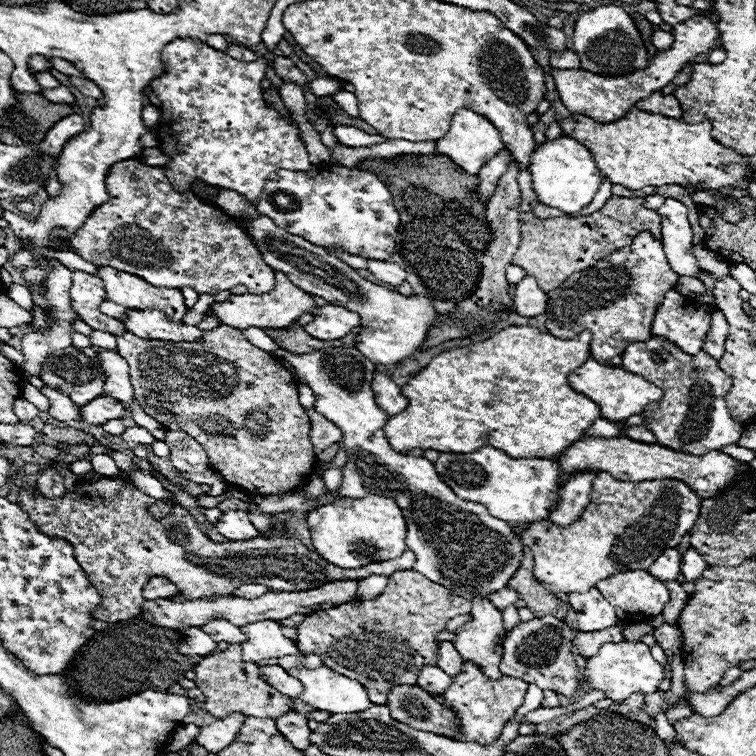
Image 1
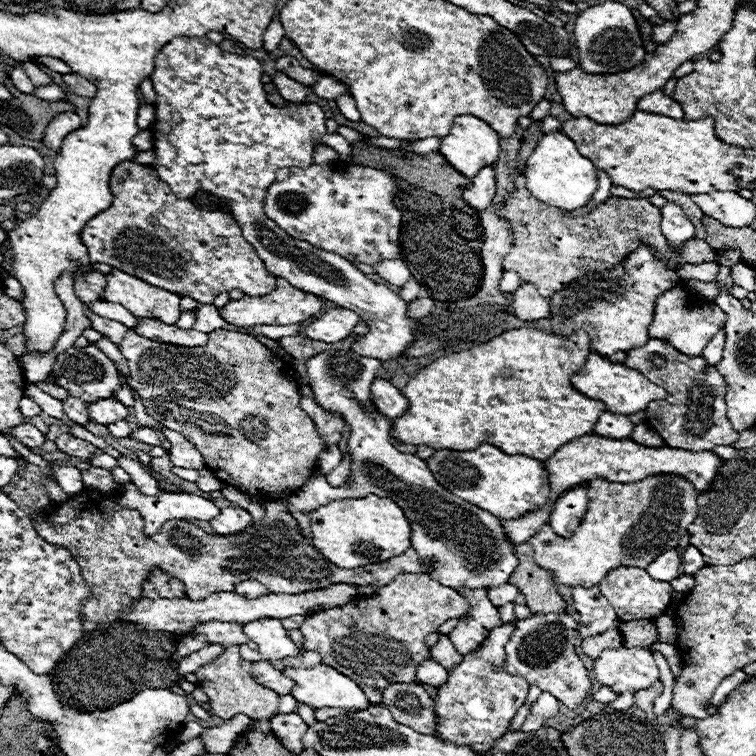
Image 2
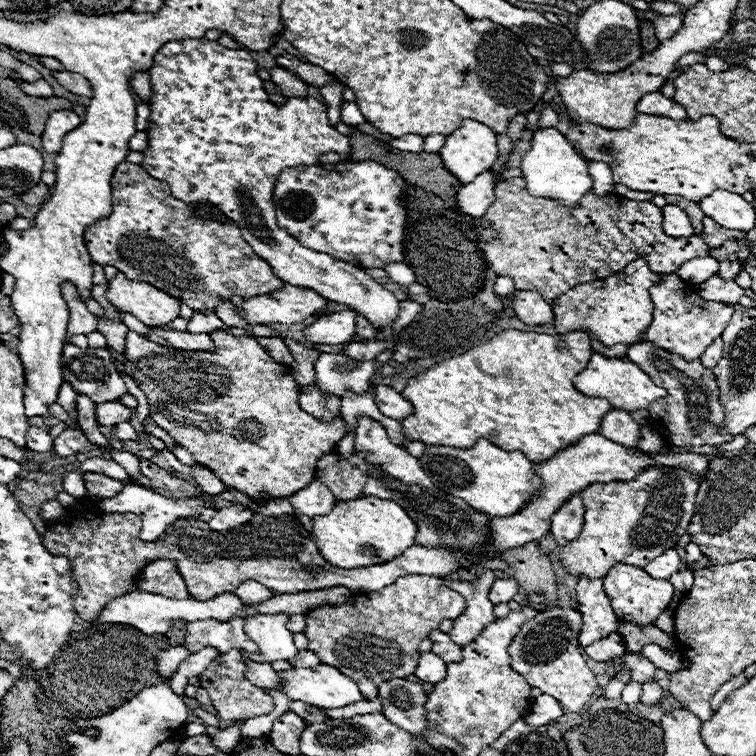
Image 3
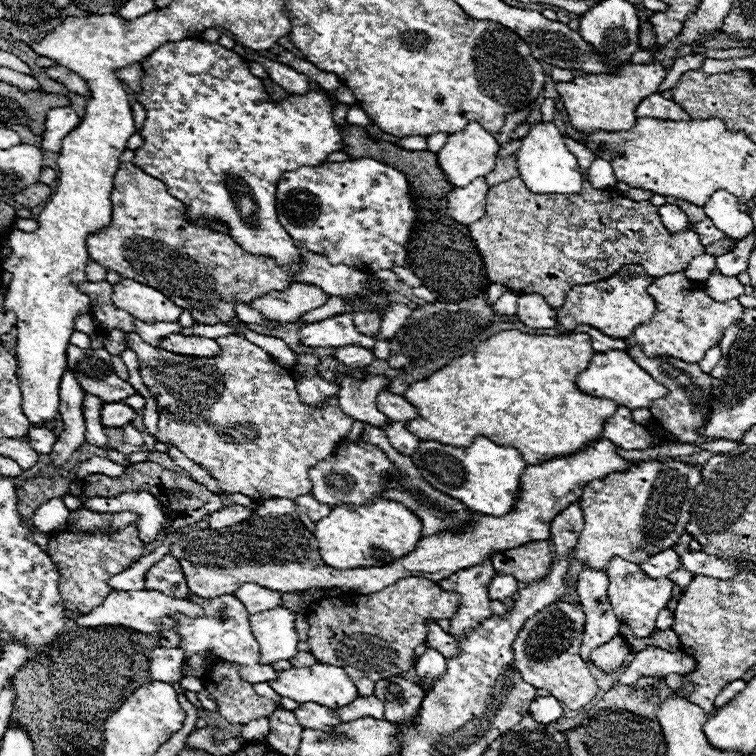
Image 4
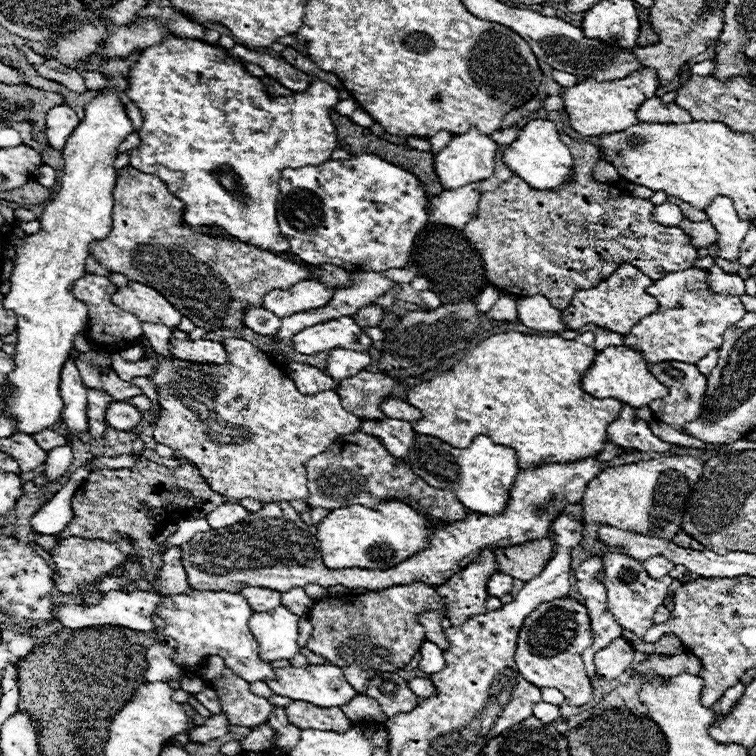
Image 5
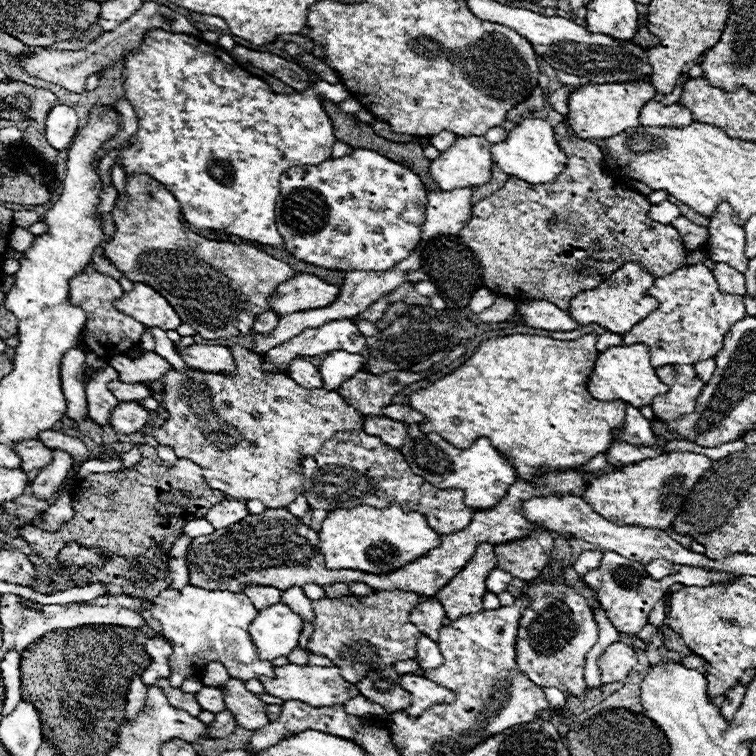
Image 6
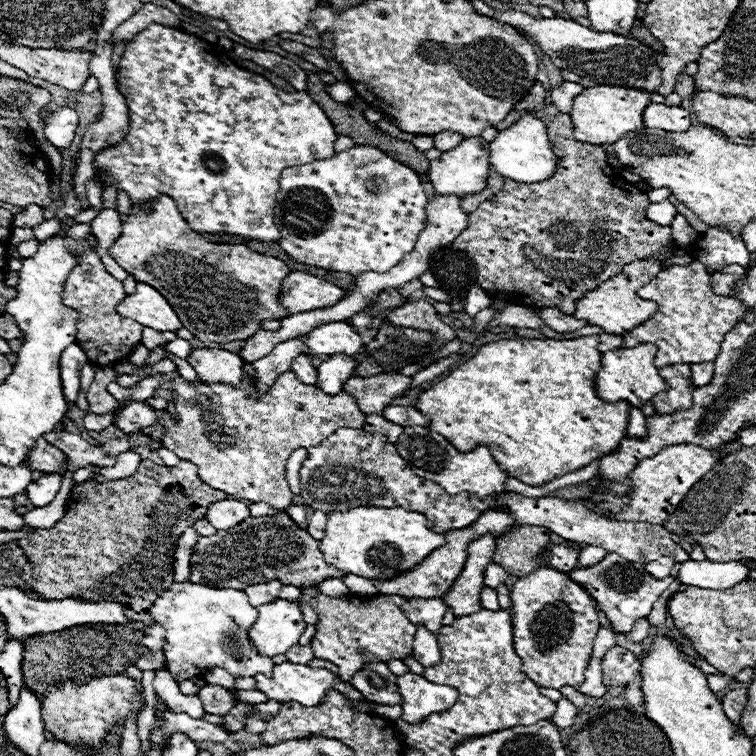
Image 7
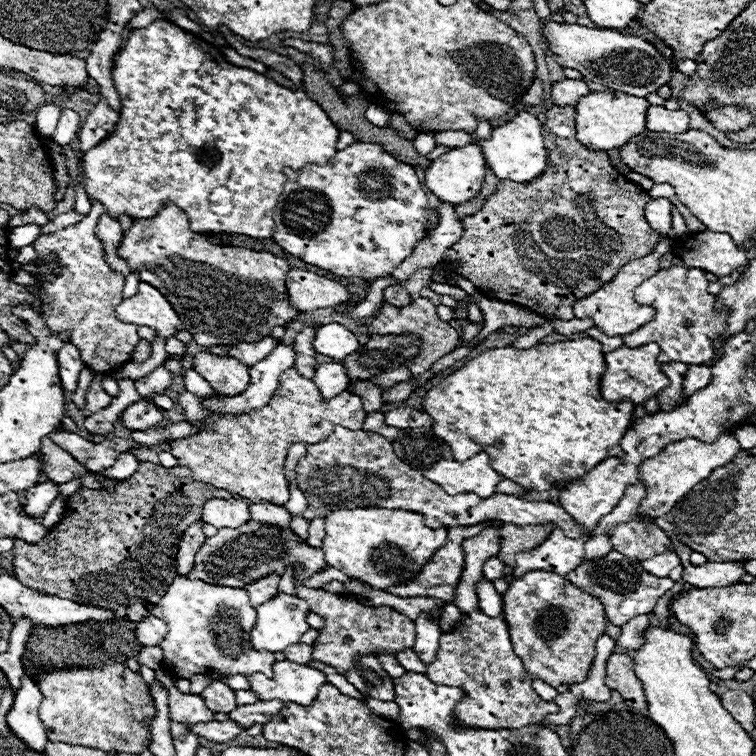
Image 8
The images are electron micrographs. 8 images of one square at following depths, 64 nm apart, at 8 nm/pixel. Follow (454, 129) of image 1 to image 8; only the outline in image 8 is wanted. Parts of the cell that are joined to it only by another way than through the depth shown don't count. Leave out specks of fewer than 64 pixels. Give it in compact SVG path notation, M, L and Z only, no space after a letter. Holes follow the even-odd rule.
M474 140L472 144L460 146L456 150L448 150L442 154L438 160L432 160L432 164L426 168L426 186L442 200L442 202L452 202L452 204L462 204L474 198L484 182L484 172L486 172L486 162L484 162L484 152L480 144Z

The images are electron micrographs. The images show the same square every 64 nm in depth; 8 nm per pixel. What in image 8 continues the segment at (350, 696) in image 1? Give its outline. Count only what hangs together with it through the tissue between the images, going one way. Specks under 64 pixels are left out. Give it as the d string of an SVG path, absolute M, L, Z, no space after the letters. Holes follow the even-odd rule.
M290 660L274 662L274 678L266 678L264 674L248 676L250 690L254 690L262 700L280 700L280 702L296 702L302 706L310 706L322 684L326 684L324 672L304 666L292 664Z

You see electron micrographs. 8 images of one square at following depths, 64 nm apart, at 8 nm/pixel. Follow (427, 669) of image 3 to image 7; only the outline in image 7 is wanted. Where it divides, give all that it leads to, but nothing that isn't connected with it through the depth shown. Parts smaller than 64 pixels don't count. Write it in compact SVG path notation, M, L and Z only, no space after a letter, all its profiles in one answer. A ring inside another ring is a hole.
M418 628L416 640L414 640L414 658L424 668L430 668L434 664L440 664L442 656L440 656L440 648L438 648L436 634L428 632L426 628Z

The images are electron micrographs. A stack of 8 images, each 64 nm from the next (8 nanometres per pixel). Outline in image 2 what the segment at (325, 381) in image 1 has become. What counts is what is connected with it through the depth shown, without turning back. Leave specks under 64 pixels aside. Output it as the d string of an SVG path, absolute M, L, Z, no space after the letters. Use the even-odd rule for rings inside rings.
M330 350L320 352L306 360L306 374L314 390L314 398L326 412L338 414L350 430L348 452L350 452L350 476L352 486L332 487L325 476L314 474L300 492L290 496L292 506L298 512L312 512L332 500L364 498L376 494L380 498L392 498L406 514L412 536L410 548L420 554L420 560L428 568L426 574L440 584L454 588L490 590L508 582L516 570L518 556L514 554L516 544L510 544L500 520L482 508L460 500L444 486L436 482L426 462L414 454L402 454L390 444L390 420L378 410L366 410L362 404L372 402L370 384L376 378L380 360L358 356L352 350Z

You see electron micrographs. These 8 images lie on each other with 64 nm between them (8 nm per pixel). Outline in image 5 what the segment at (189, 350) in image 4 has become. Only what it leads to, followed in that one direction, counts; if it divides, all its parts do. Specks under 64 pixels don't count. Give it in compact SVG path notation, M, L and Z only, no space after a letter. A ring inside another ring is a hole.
M172 338L168 344L170 352L180 360L192 360L192 362L206 362L206 364L224 364L226 362L226 350L220 342L212 340L176 340Z

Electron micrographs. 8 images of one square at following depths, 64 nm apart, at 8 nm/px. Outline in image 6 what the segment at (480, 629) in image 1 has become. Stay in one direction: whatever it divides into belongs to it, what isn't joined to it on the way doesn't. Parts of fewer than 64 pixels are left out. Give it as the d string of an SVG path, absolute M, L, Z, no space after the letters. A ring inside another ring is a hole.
M480 544L476 556L464 566L448 586L444 586L434 598L444 606L446 616L454 622L466 614L482 612L482 598L486 594L486 578L496 568L496 556L492 544Z

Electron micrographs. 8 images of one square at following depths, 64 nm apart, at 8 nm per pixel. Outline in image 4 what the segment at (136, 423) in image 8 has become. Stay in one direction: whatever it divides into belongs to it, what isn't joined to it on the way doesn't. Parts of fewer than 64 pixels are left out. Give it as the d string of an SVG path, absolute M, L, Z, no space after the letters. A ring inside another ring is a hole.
M110 402L102 406L100 418L106 424L106 428L122 428L124 424L130 424L134 420L136 412L126 406L124 402Z

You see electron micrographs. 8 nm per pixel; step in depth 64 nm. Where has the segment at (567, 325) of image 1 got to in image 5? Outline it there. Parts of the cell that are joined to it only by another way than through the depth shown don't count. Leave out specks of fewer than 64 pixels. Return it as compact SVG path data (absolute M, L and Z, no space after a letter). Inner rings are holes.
M622 264L610 278L600 282L594 288L578 290L568 308L562 310L562 322L570 330L578 330L584 324L596 324L608 332L616 332L620 336L626 336L634 324L638 324L642 318L650 316L658 310L658 302L646 294L646 288L652 284L652 278L640 272L640 268L632 264Z

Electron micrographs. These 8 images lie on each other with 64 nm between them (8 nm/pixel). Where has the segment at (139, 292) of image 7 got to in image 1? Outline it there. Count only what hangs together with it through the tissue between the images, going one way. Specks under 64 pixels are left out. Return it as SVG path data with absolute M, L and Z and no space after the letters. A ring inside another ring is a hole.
M104 266L94 276L104 282L106 300L124 308L160 308L172 320L182 320L188 312L184 296L176 288L156 288L144 278Z

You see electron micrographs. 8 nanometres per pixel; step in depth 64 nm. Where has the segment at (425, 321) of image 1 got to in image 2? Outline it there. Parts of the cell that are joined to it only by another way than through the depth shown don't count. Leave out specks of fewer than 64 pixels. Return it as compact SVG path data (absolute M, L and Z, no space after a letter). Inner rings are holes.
M174 38L168 42L156 56L156 72L152 72L150 80L154 92L158 94L156 108L156 124L150 128L154 136L154 154L158 176L170 184L172 192L180 198L192 198L196 190L206 190L216 198L230 200L232 216L238 220L246 240L256 248L260 258L264 260L266 268L274 276L286 278L294 288L320 296L324 300L334 302L336 306L354 310L370 330L380 330L382 338L358 338L352 344L352 350L360 356L376 358L382 362L396 360L404 354L408 346L414 342L414 330L418 320L408 318L408 302L394 294L390 288L368 280L352 262L346 258L326 252L320 248L312 248L304 240L296 240L288 236L282 228L276 226L272 218L264 212L264 196L266 188L276 180L276 172L280 168L308 168L312 164L312 150L314 142L322 142L334 148L342 160L350 158L352 146L340 134L326 134L324 114L316 104L302 104L294 106L288 104L284 108L276 108L266 100L266 92L262 88L262 62L252 56L238 56L228 54L220 46L212 44L208 38Z

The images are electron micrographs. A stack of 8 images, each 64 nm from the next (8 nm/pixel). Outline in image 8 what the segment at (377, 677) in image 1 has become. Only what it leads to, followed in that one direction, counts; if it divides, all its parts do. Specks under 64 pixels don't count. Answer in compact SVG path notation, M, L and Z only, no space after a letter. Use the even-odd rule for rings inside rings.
M298 584L296 596L308 600L310 610L324 620L324 628L320 630L318 640L312 644L312 660L326 662L344 676L346 672L350 672L350 668L356 666L356 660L360 656L376 656L378 652L394 656L412 648L414 644L414 622L410 622L404 614L396 612L390 606L364 606L356 600L336 596L320 588L306 588Z

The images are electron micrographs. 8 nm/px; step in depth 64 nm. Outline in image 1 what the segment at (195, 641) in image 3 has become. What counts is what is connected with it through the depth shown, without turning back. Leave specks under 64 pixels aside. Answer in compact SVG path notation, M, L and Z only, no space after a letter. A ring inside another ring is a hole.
M212 620L202 626L202 630L214 640L214 642L228 642L228 644L240 644L246 640L246 636L240 632L238 626L230 624L228 620Z

